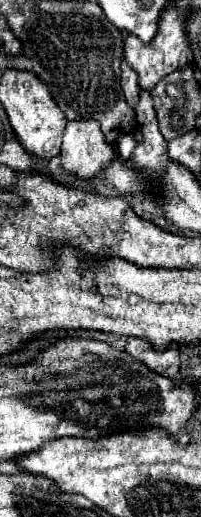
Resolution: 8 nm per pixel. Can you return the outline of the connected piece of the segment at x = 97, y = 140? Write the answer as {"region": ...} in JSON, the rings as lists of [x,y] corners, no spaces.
{"region":[[[68,121],[60,147],[62,167],[78,179],[94,179],[114,161],[114,147],[104,139],[100,125],[88,121]]]}

